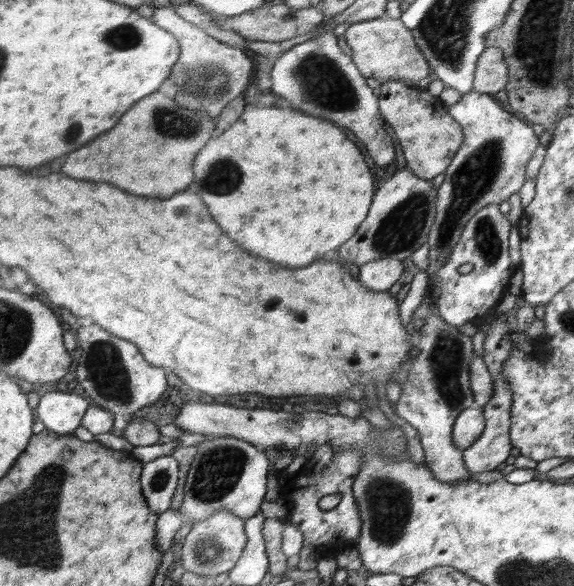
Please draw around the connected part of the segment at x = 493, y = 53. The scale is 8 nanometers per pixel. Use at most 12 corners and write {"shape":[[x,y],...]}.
{"shape":[[502,49],[476,61],[474,90],[494,95],[509,78]]}

